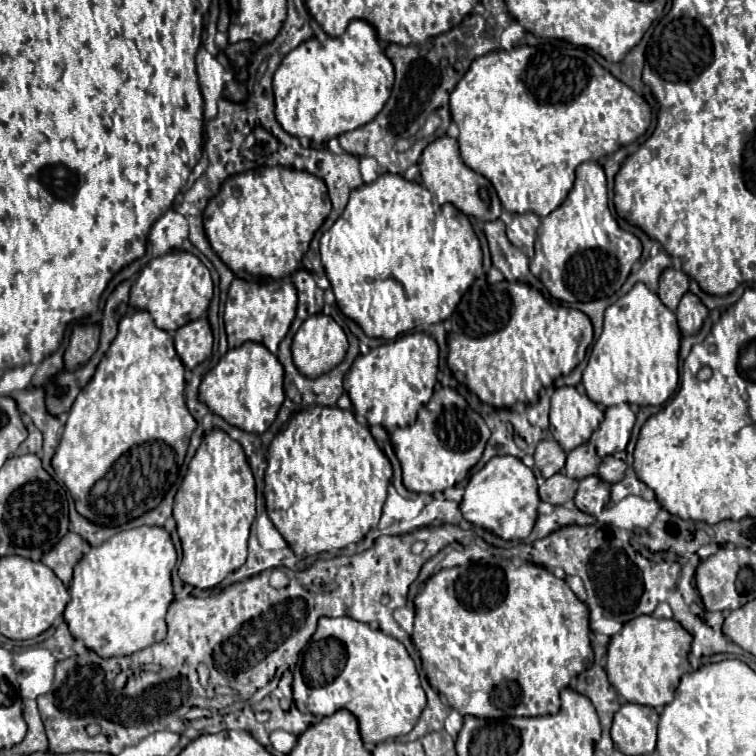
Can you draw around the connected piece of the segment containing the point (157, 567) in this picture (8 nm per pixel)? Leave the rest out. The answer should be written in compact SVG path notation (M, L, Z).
M135 527L121 531L107 539L103 545L91 547L87 555L75 565L73 581L69 585L71 601L65 607L65 621L75 639L81 639L87 649L95 651L101 657L117 657L117 655L133 655L157 641L163 641L167 635L165 613L169 603L173 601L171 587L171 569L175 567L177 551L171 541L171 535L163 527Z

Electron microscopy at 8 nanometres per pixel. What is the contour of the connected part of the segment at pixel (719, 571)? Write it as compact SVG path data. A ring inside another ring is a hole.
M719 547L715 555L699 563L695 583L707 611L731 611L741 605L735 589L737 573L739 563L729 547Z

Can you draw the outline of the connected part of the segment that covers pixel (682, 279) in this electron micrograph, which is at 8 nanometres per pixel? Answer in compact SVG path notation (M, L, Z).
M669 267L661 273L657 295L663 301L663 305L667 305L671 311L675 311L681 297L687 293L687 289L689 289L689 277L683 271Z

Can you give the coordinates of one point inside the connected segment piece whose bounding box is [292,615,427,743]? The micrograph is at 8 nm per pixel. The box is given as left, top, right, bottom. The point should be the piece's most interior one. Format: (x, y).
(379, 684)

